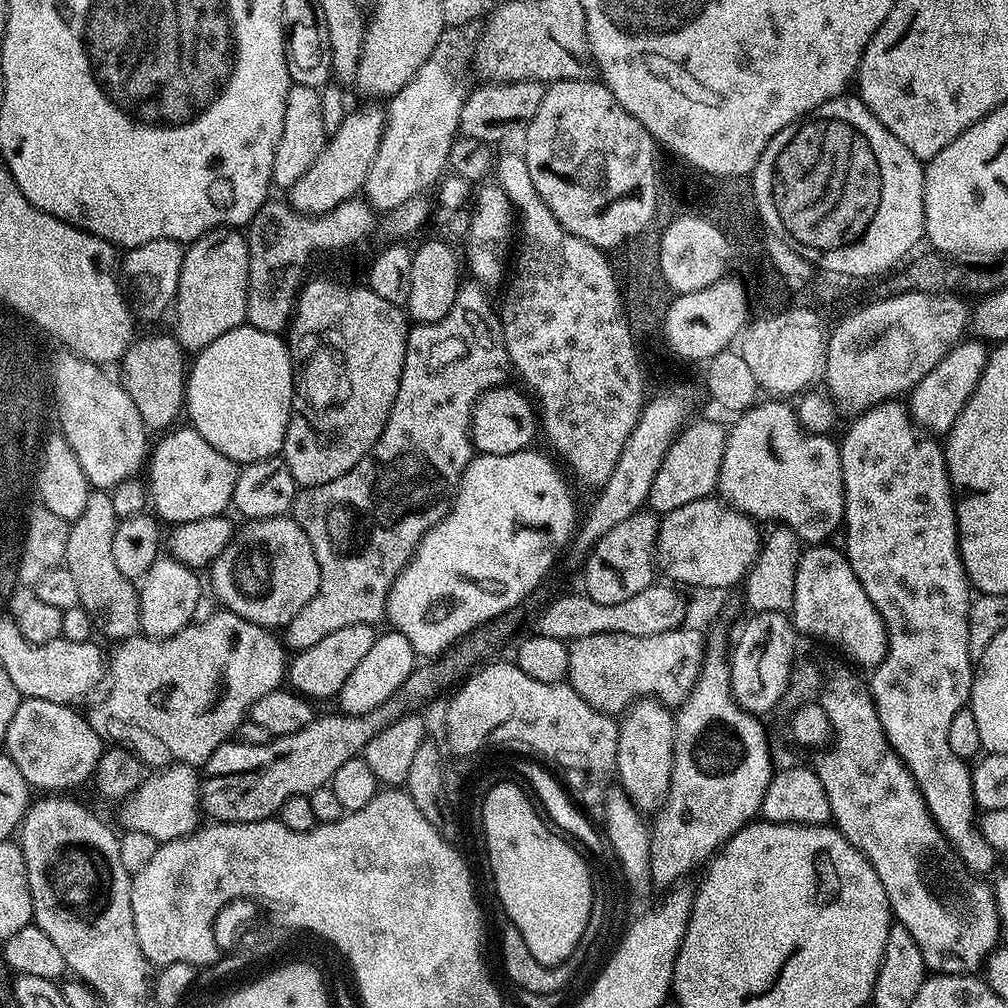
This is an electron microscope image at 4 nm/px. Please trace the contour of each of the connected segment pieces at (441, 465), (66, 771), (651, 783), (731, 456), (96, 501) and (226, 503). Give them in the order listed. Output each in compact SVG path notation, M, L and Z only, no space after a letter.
M475 282L461 283L458 294L454 298L454 306L446 314L446 318L438 318L438 322L429 324L416 324L408 333L406 342L406 358L404 359L404 369L402 378L398 386L398 394L394 398L394 406L388 415L386 426L374 442L374 446L369 450L360 462L348 473L341 477L334 478L333 481L324 485L314 485L312 487L301 487L296 494L296 501L292 504L291 515L306 530L306 538L310 538L310 546L314 546L314 558L318 558L318 570L320 571L320 581L318 582L318 594L294 614L294 618L282 629L282 640L293 653L306 650L322 638L327 638L330 634L335 634L337 630L342 630L346 626L358 626L359 624L379 625L379 620L385 619L388 610L388 595L392 589L393 582L398 578L398 574L408 565L408 560L416 553L416 547L420 540L434 527L434 525L447 514L454 497L461 487L464 472L470 467L474 459L474 449L472 447L472 405L476 403L478 397L484 392L489 392L491 388L499 388L505 383L504 380L510 376L510 365L508 363L508 351L506 342L502 334L500 325L500 313L488 301L489 293L481 285Z
M46 698L21 699L18 710L14 710L2 748L33 789L45 788L45 793L60 794L63 788L93 779L106 744L90 726L87 715L79 716L76 711L67 704L46 702Z
M655 698L634 701L618 720L618 754L615 779L641 813L652 814L664 803L664 795L670 786L670 774L674 762L674 730L676 722L671 707Z
M768 398L766 400L768 401L765 404L757 402L745 412L739 413L735 417L736 425L727 429L728 441L726 442L726 450L722 454L722 470L718 474L718 482L716 483L719 499L736 509L743 516L750 516L757 522L776 520L772 522L779 522L785 528L792 528L794 534L799 536L805 545L815 546L831 541L831 536L839 528L841 531L844 524L844 479L842 478L842 466L840 465L840 445L835 439L832 441L833 437L831 435L816 435L805 432L803 426L799 424L799 420L796 417L796 409L791 403L785 402L780 398Z
M104 490L89 491L86 498L86 510L78 514L76 520L71 521L66 538L66 554L64 555L63 567L70 570L70 575L78 585L78 598L81 606L90 614L95 631L104 636L109 636L112 642L129 640L130 637L140 632L140 594L137 585L114 562L112 547L114 546L114 530L118 518L114 514L114 502L111 495Z
M179 428L161 435L164 437L157 444L155 441L146 468L151 507L156 507L155 515L161 521L169 520L172 526L227 513L232 503L238 471L236 461L214 450L214 446L210 446L210 442L206 442L206 438L202 438L195 428Z

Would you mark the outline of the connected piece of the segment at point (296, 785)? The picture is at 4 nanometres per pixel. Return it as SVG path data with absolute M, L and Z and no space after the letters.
M443 660L421 663L410 674L410 678L406 678L406 682L396 691L396 695L391 696L382 706L378 706L378 710L370 710L370 714L362 714L361 716L317 715L312 723L307 724L302 730L298 730L294 734L277 736L262 746L239 742L229 742L218 746L218 750L214 750L214 754L210 754L210 758L202 765L204 777L200 781L201 813L209 821L222 824L271 820L279 813L282 802L286 802L286 798L308 796L314 790L331 785L335 772L346 762L357 759L363 753L366 742L370 742L370 738L374 738L374 734L386 730L386 726L390 726L390 722L394 722L398 717L405 715L411 709L408 708L411 704L426 703L430 696L434 695L453 678L456 670L455 662Z

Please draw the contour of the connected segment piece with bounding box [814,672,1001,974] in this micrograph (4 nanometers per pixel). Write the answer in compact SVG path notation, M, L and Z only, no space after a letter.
M836 672L823 681L818 702L826 710L826 718L830 718L832 737L830 747L817 755L821 756L814 763L814 770L826 790L826 798L830 798L835 827L874 866L886 890L895 923L910 930L914 942L918 942L925 969L936 974L975 973L1001 943L1000 915L991 883L969 872L932 820L916 779L888 744L869 685L852 672Z

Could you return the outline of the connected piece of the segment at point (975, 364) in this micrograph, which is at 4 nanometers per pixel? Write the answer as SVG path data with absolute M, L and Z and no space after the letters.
M975 338L961 339L956 347L951 348L942 358L942 362L938 362L938 366L934 366L934 370L930 370L930 374L926 374L926 378L918 381L912 391L907 393L906 403L912 423L933 437L947 437L954 422L958 422L958 414L962 414L966 402L974 394L978 378L982 378L989 351L987 343Z

